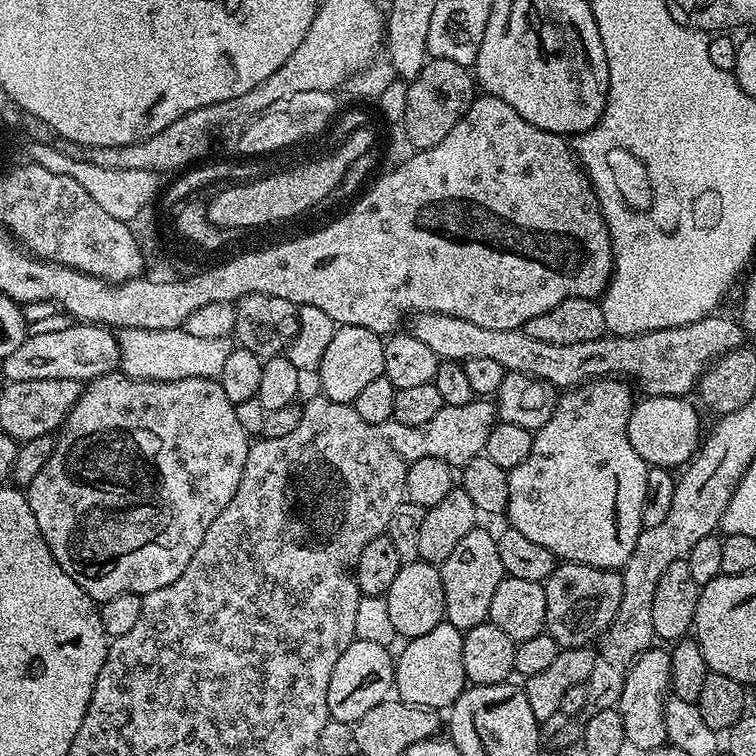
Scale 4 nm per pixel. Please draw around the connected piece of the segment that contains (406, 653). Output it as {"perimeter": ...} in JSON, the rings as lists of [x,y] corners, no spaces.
{"perimeter":[[[442,622],[426,634],[408,640],[400,656],[395,657],[396,679],[394,692],[405,704],[419,708],[447,710],[464,692],[466,681],[462,666],[462,642],[464,633],[453,624]]]}

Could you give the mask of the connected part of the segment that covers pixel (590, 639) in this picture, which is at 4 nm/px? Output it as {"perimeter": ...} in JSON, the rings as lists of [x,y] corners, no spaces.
{"perimeter":[[[571,562],[557,563],[555,570],[544,581],[546,594],[546,635],[554,638],[559,648],[586,648],[599,641],[604,631],[614,622],[614,614],[618,614],[618,602],[622,602],[622,578],[620,572],[611,568],[595,568],[585,564]]]}

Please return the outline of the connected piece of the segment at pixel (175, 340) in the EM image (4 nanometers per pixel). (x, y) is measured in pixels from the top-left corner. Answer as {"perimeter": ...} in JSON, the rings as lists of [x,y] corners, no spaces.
{"perimeter":[[[183,327],[166,330],[146,328],[119,329],[119,371],[135,380],[181,380],[182,378],[219,377],[226,358],[230,358],[234,344],[229,337],[197,338]]]}

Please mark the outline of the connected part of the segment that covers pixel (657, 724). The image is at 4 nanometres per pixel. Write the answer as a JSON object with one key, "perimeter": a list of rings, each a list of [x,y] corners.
{"perimeter":[[[659,646],[647,648],[642,655],[630,666],[626,674],[626,682],[622,686],[619,709],[622,714],[622,727],[626,730],[626,741],[636,748],[641,748],[644,754],[651,754],[654,749],[665,747],[668,735],[666,734],[666,722],[664,721],[664,701],[669,695],[671,682],[671,658],[667,651]]]}

